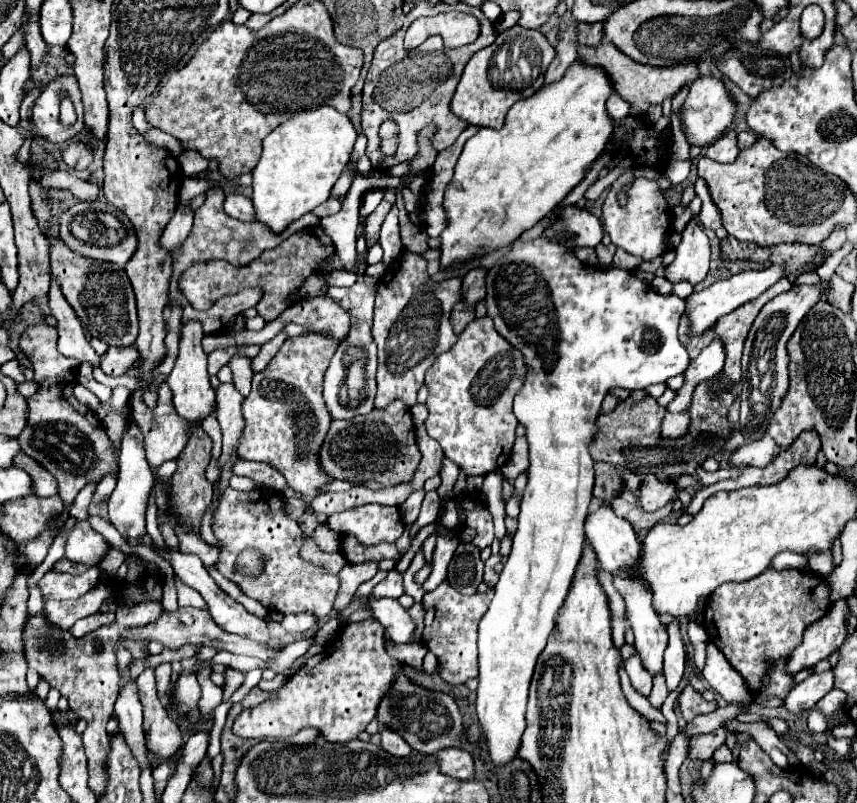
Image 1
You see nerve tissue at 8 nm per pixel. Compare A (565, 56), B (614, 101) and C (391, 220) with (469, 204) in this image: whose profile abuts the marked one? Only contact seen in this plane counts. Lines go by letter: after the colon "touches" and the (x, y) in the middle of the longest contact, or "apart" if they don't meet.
A: touches (563, 74)
B: touches (606, 108)
C: apart

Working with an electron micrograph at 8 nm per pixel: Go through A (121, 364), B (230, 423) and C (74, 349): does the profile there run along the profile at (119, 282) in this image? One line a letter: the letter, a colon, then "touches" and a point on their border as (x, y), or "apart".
A: touches (122, 345)
B: apart
C: touches (66, 299)

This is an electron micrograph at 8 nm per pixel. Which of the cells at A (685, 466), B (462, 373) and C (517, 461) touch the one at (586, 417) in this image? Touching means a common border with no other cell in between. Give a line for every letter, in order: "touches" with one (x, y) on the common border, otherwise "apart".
A: touches (594, 438)
B: touches (523, 361)
C: touches (529, 452)

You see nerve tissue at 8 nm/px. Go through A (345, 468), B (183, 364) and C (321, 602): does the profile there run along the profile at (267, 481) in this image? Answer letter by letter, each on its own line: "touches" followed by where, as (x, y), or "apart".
A: apart
B: apart
C: touches (269, 489)

